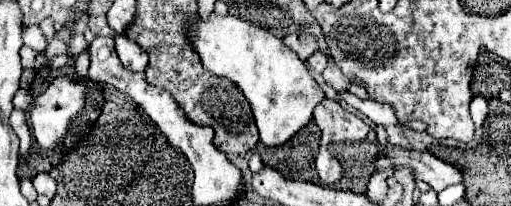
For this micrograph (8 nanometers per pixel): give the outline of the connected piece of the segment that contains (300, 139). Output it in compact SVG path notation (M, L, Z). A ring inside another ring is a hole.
M307 126L303 128L303 134L295 134L287 144L271 150L279 150L279 172L291 180L307 180L307 182L319 182L319 176L315 172L315 156L319 148L319 128Z

